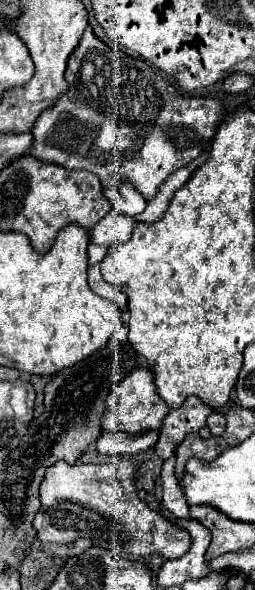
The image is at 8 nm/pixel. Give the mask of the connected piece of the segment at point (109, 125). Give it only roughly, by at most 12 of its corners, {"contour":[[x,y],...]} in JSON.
{"contour":[[91,27],[35,121],[37,159],[149,201],[225,109]]}

